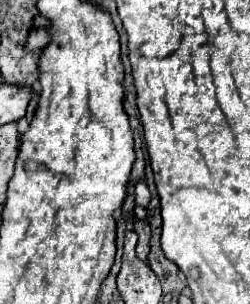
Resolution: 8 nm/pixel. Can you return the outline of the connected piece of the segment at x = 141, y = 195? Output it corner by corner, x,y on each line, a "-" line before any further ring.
139,180
139,182
135,184
133,192
135,192
135,202
137,202
137,204
141,204
141,206
147,206
147,204
149,204
151,194
149,194
149,190
147,190
145,180

